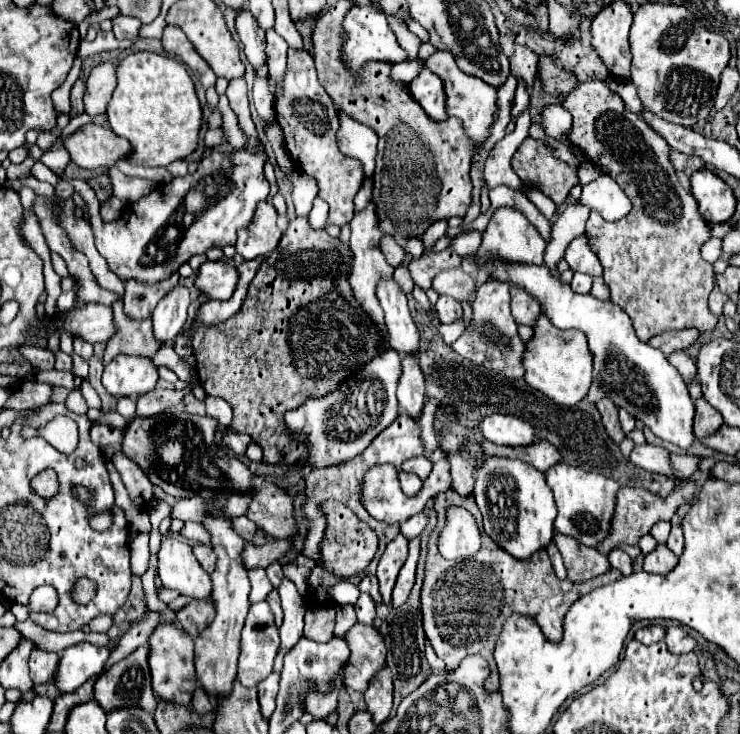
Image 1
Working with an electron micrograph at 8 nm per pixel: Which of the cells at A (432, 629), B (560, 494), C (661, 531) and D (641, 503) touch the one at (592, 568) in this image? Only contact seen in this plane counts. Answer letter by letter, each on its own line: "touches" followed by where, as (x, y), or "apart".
A: touches (589, 579)
B: touches (575, 539)
C: apart
D: touches (600, 552)

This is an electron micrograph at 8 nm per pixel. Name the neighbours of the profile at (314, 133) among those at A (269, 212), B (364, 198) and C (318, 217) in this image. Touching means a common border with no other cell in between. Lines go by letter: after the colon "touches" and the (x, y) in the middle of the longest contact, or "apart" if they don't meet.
A: apart
B: touches (355, 195)
C: touches (328, 206)

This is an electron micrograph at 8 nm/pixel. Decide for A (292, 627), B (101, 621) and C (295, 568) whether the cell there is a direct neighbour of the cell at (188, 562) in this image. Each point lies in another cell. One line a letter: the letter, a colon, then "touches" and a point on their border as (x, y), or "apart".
A: apart
B: apart
C: apart

